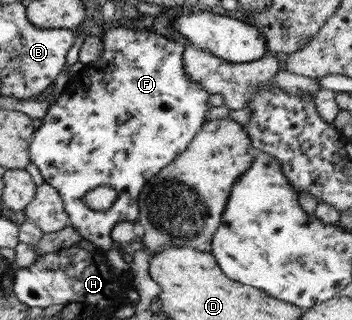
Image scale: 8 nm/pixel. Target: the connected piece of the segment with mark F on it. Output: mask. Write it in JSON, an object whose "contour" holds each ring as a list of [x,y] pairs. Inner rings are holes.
{"contour":[[[119,23],[114,27],[99,28],[97,29],[97,33],[100,34],[102,41],[101,55],[95,61],[82,64],[81,69],[73,75],[72,79],[67,80],[62,93],[47,108],[39,127],[34,129],[31,141],[29,142],[28,156],[30,162],[37,167],[39,173],[42,175],[43,182],[48,183],[53,189],[56,189],[59,197],[61,197],[65,214],[67,214],[67,218],[69,219],[67,225],[79,233],[83,240],[91,242],[95,250],[105,254],[107,250],[111,250],[114,247],[110,236],[113,227],[120,222],[136,222],[139,212],[139,209],[137,209],[138,195],[141,188],[146,184],[146,181],[156,173],[159,173],[160,169],[169,165],[189,145],[192,137],[206,122],[205,113],[211,107],[207,104],[207,97],[209,97],[210,93],[206,89],[203,89],[199,82],[188,78],[188,75],[184,72],[182,62],[184,47],[178,42],[149,32],[149,30],[129,28]],[[98,185],[108,185],[116,193],[115,201],[113,201],[107,211],[89,211],[83,203],[84,195]]]}

